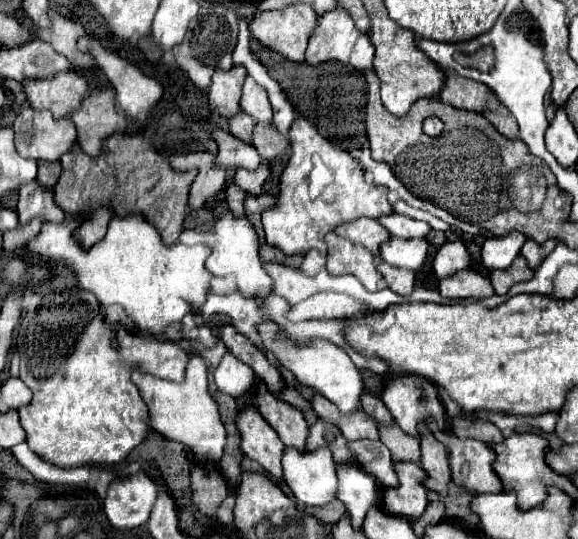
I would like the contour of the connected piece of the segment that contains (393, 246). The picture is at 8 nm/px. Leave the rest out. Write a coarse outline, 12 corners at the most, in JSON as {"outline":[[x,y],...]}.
{"outline":[[390,239],[382,259],[392,267],[420,271],[426,239]]}

